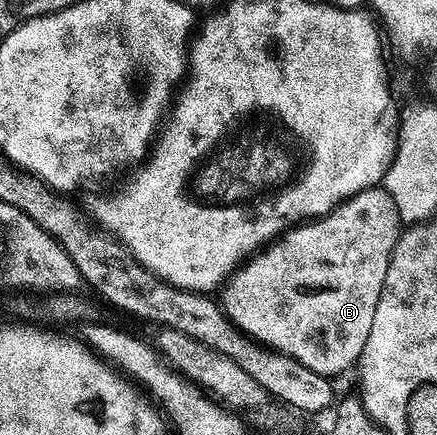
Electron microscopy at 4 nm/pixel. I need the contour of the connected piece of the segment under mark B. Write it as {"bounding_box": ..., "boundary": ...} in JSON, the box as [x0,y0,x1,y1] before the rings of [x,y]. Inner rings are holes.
{"bounding_box":[221,187,400,379],"boundary":[[[376,187],[361,191],[357,195],[350,197],[348,201],[342,201],[330,213],[324,213],[320,217],[308,219],[302,223],[292,224],[291,228],[286,232],[280,233],[278,237],[264,245],[254,255],[248,256],[221,286],[221,292],[223,292],[223,299],[221,297],[223,314],[235,325],[236,329],[246,334],[252,341],[271,351],[283,353],[286,357],[297,359],[297,363],[309,367],[309,371],[317,371],[321,375],[332,379],[338,378],[338,373],[345,372],[350,365],[352,368],[358,362],[359,356],[363,354],[365,343],[369,339],[369,331],[373,331],[373,315],[377,311],[377,299],[381,299],[381,287],[385,287],[385,271],[389,271],[389,263],[391,262],[395,245],[399,242],[400,232],[399,212],[391,196],[387,194],[386,189]]]}

